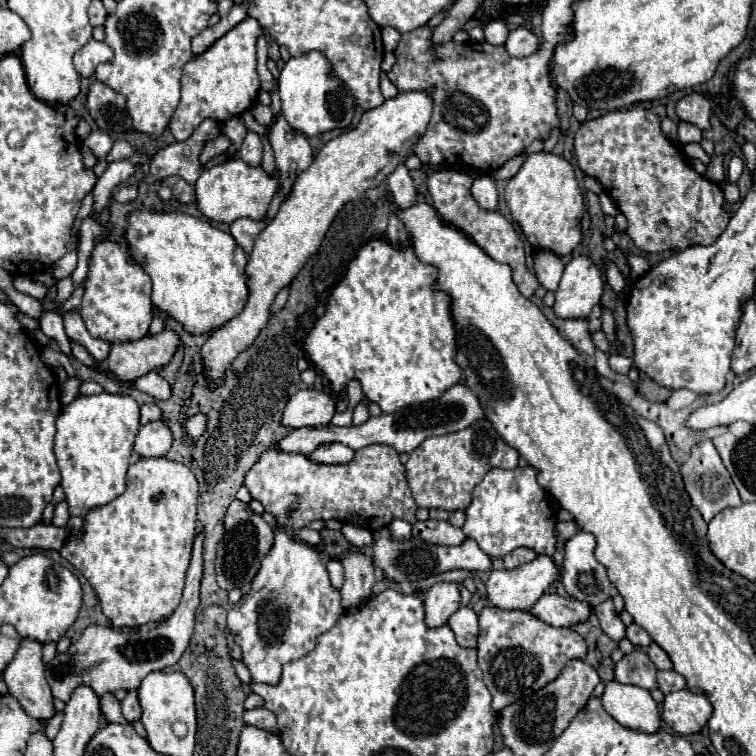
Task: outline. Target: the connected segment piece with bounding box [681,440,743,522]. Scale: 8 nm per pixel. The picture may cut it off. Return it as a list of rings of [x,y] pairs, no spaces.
[[[703,440],[703,442],[695,444],[695,448],[691,448],[687,462],[681,464],[681,474],[683,474],[685,490],[687,490],[693,506],[701,512],[705,522],[709,522],[715,514],[719,514],[721,510],[725,510],[729,506],[743,504],[739,492],[733,486],[733,480],[731,480],[727,468],[723,466],[723,462],[721,462],[715,446],[711,444],[711,440]]]

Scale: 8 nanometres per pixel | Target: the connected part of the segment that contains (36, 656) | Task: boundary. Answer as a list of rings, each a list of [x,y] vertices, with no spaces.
[[[23,638],[13,662],[5,668],[3,680],[9,694],[19,700],[25,712],[39,720],[53,718],[53,696],[45,682],[45,664],[41,658],[41,642]]]

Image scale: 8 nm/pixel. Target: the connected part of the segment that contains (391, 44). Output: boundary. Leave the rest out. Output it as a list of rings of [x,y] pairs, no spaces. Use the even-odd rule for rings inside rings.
[[[383,27],[381,30],[382,42],[385,51],[394,51],[399,44],[401,34],[391,27]]]

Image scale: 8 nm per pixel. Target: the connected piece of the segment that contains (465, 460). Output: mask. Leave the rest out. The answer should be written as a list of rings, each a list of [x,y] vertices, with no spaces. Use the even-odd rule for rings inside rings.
[[[483,418],[465,430],[427,438],[419,448],[415,448],[409,454],[409,462],[405,464],[405,470],[417,506],[465,510],[465,506],[469,506],[471,502],[473,488],[483,480],[483,476],[491,468],[513,470],[517,466],[517,460],[519,460],[519,452],[511,448],[495,432],[493,424],[487,418]],[[473,442],[475,442],[475,452],[473,452]]]

